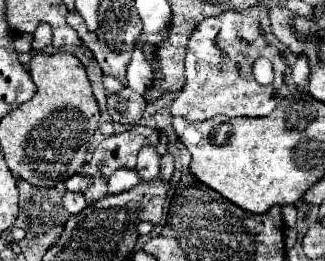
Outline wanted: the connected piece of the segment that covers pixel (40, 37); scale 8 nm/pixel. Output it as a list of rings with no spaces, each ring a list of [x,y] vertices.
[[[39,26],[37,30],[35,30],[35,34],[33,34],[33,50],[43,50],[43,48],[47,48],[47,46],[51,46],[51,28],[49,26]]]

